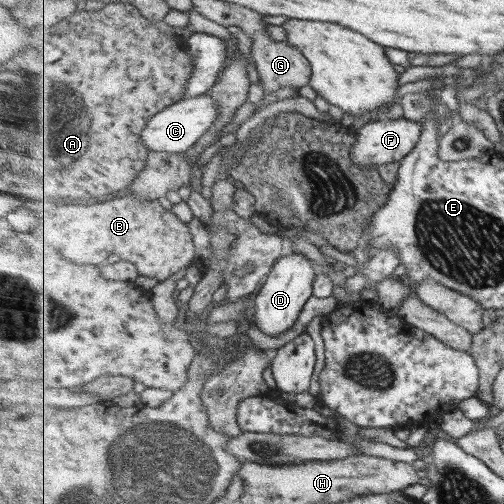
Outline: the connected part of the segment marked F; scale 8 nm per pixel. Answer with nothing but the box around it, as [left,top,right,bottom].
[352,117,422,167]

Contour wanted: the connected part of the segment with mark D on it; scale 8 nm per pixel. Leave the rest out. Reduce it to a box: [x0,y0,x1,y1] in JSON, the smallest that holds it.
[253,251,315,336]

